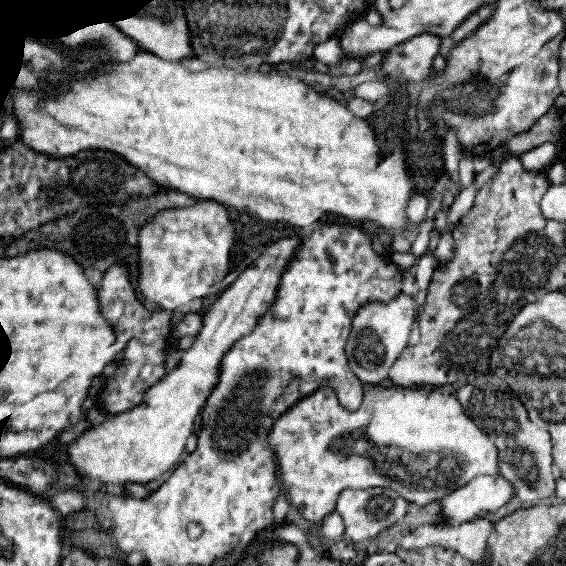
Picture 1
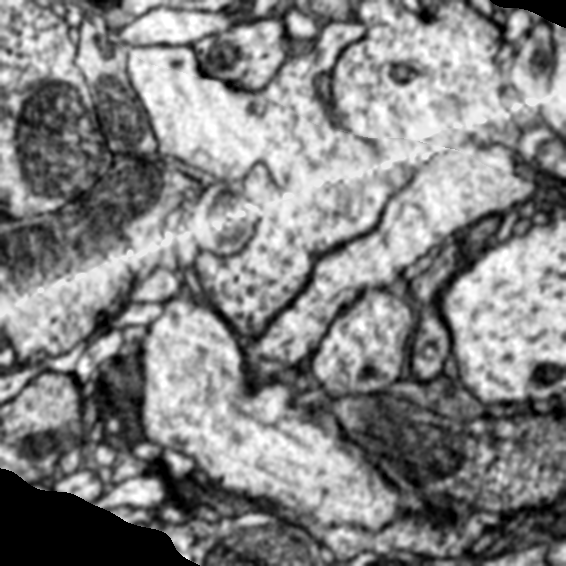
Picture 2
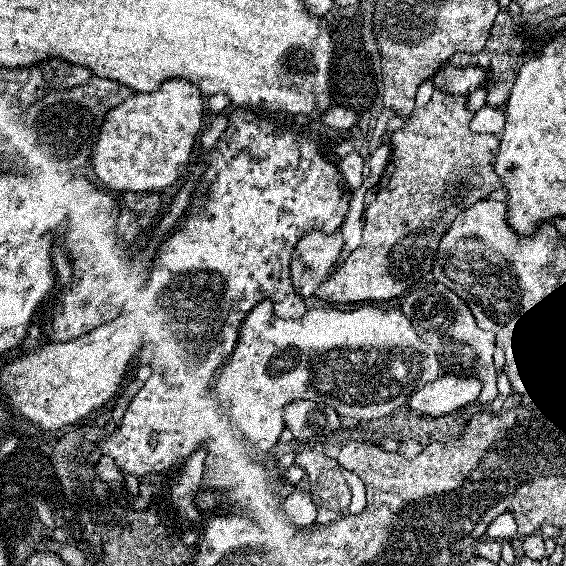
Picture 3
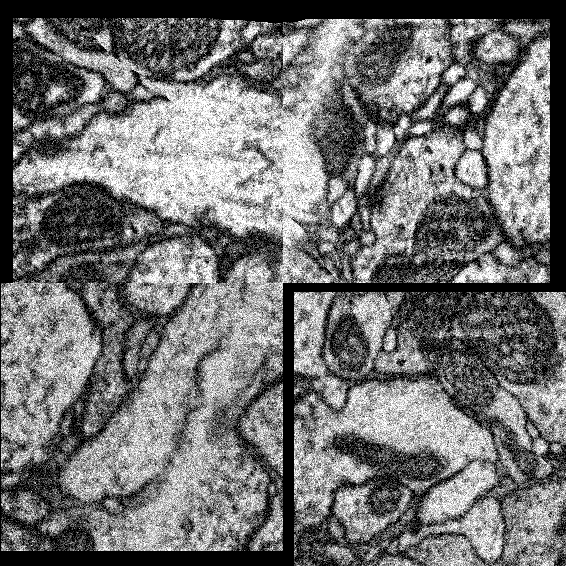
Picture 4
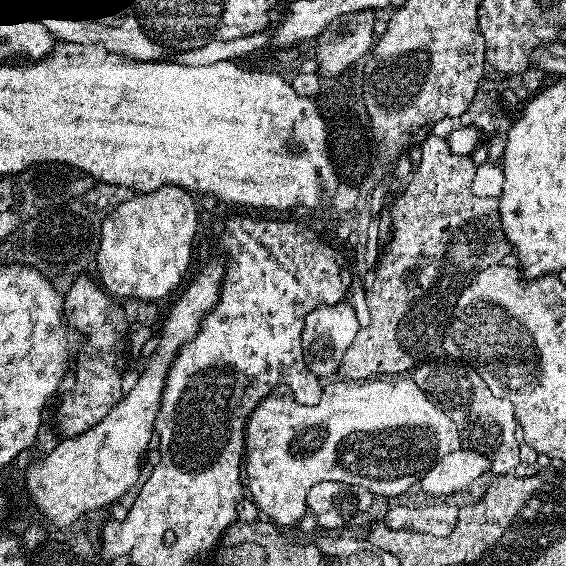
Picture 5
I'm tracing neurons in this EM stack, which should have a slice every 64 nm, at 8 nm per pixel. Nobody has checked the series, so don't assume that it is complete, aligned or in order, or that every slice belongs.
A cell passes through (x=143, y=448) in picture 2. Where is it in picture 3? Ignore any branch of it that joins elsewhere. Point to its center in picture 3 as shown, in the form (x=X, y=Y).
(x=319, y=4)

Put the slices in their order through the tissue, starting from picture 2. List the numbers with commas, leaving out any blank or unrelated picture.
2, 4, 1, 5, 3

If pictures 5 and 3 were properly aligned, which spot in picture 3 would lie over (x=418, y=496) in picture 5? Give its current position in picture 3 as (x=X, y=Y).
(x=393, y=423)

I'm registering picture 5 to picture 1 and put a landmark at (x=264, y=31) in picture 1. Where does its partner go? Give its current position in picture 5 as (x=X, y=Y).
(x=207, y=18)

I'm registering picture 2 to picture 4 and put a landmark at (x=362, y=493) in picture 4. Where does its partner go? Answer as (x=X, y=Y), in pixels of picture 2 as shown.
(x=246, y=64)

